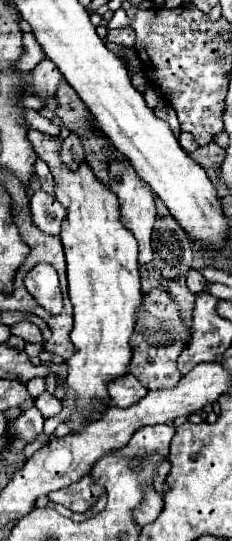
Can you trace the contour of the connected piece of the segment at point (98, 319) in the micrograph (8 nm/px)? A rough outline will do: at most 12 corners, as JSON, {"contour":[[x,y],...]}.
{"contour":[[31,129],[67,211],[75,307],[67,383],[79,431],[129,369],[143,297],[117,195]]}

